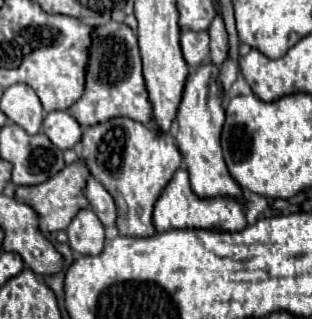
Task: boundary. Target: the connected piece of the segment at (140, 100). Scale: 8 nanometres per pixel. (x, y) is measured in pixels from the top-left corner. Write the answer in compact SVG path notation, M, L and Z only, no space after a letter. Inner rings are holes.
M110 20L108 24L96 26L96 36L92 36L92 60L88 64L86 90L84 96L70 108L70 114L80 126L98 124L100 120L110 120L112 116L128 116L148 126L154 122L152 104L142 76L136 34L126 24Z

